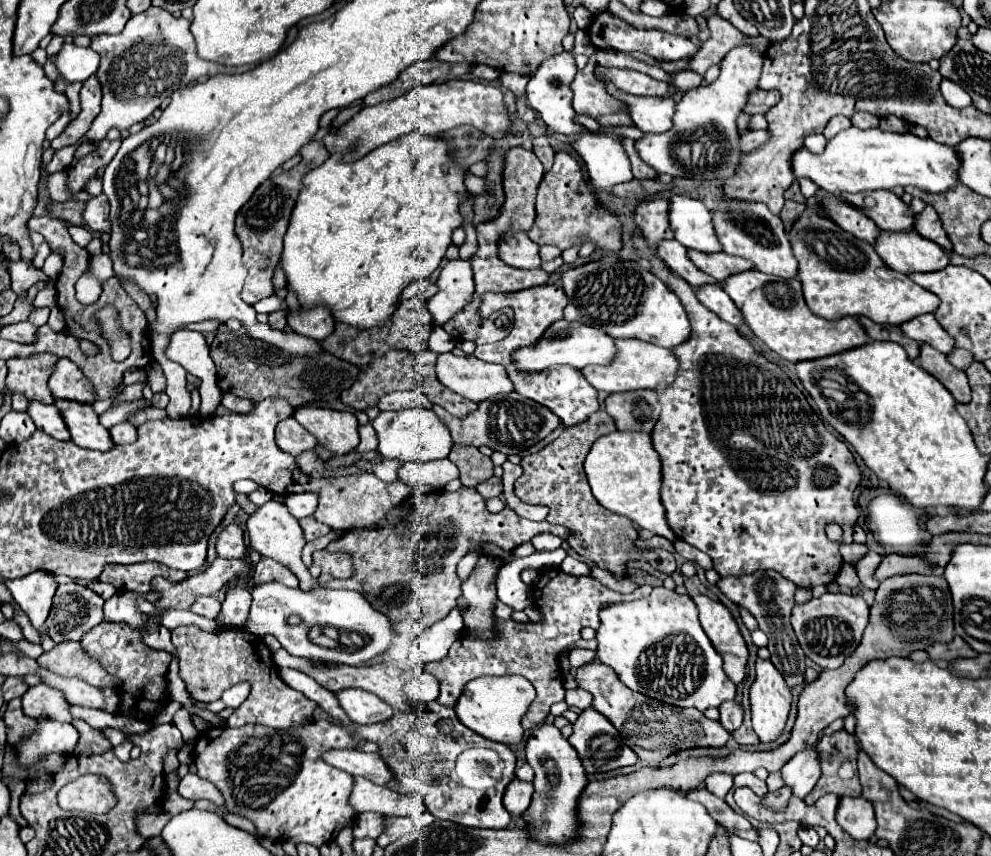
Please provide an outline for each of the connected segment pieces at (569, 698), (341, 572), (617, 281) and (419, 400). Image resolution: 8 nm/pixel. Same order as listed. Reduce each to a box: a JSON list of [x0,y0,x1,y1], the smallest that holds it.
[[566,689,592,709],[314,551,352,579],[560,253,690,349],[378,391,432,411]]

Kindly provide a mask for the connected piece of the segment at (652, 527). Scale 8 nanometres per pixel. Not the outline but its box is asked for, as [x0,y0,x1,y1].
[584,431,676,541]

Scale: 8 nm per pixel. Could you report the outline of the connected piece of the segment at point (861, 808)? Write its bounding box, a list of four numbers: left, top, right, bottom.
[836,797,876,839]

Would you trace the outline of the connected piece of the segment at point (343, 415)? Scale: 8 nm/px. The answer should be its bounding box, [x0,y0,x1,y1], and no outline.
[294,407,358,455]

